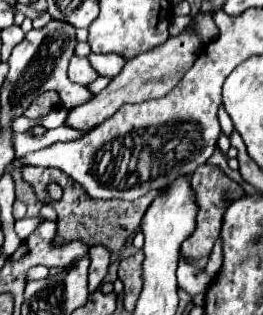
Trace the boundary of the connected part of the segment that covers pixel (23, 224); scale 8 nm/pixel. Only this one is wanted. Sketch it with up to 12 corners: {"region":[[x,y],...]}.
{"region":[[40,215],[16,221],[18,237],[26,237],[42,221]]}

